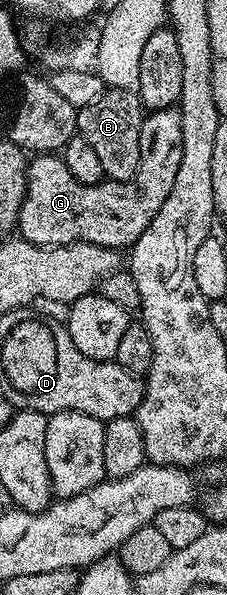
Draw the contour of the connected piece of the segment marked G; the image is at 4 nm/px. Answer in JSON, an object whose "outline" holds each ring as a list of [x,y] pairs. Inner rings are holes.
{"outline":[[[176,107],[145,114],[140,134],[140,168],[126,183],[105,181],[82,185],[66,169],[59,154],[37,154],[28,164],[28,188],[20,210],[19,238],[39,247],[89,243],[113,249],[131,248],[142,237],[146,225],[154,221],[154,213],[162,209],[162,201],[170,197],[180,162],[182,121]]]}

